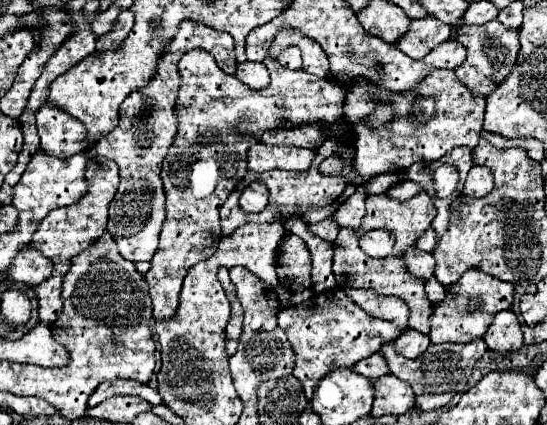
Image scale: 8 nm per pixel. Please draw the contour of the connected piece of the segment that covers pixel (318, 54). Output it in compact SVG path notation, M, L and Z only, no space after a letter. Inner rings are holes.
M280 32L276 36L276 46L278 44L292 44L292 46L298 46L302 50L302 58L304 58L304 70L318 76L318 78L324 78L328 74L328 58L324 54L324 50L314 42L314 40L308 40L306 36L302 34L286 34L286 32Z

